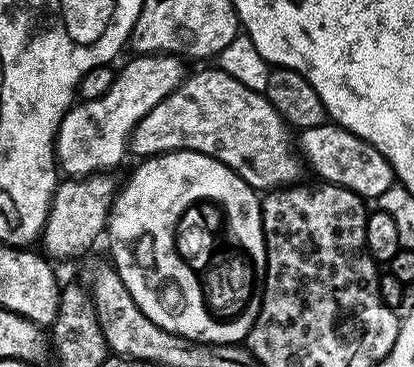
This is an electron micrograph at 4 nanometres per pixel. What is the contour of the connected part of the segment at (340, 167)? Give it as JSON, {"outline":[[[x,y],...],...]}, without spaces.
{"outline":[[[325,123],[318,127],[301,129],[298,133],[298,152],[303,164],[317,173],[321,182],[341,185],[365,199],[377,199],[394,184],[390,163],[366,139],[358,139],[338,124]]]}

